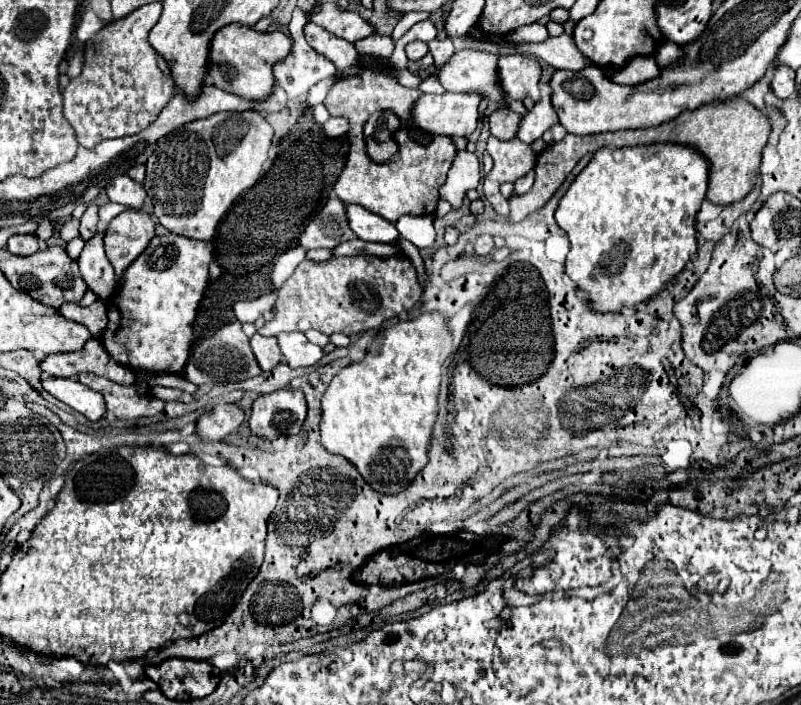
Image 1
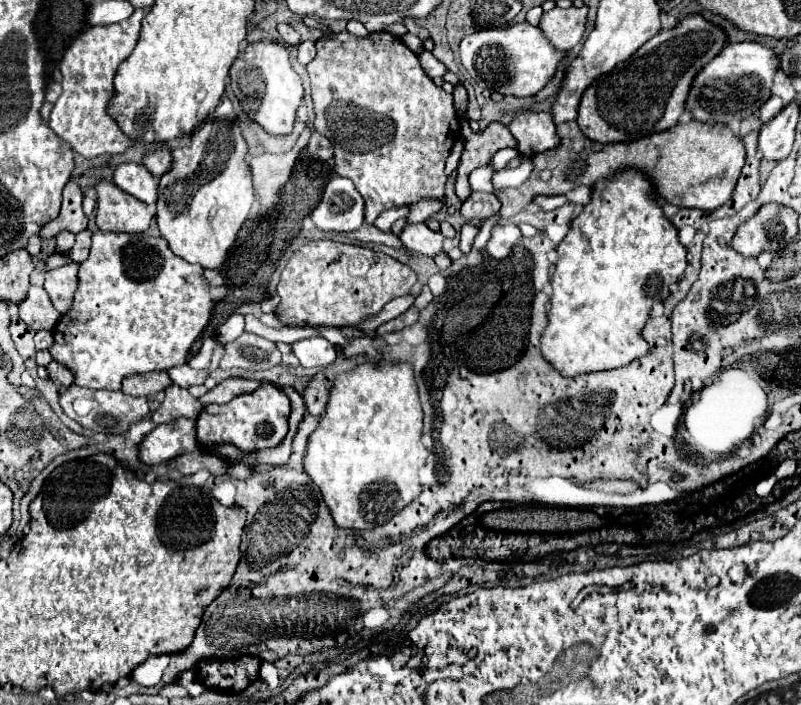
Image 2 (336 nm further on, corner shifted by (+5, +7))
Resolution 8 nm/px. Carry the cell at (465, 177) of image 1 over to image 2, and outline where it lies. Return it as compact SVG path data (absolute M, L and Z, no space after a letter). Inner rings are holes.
M431 275L427 285L429 285L429 289L433 291L433 295L439 297L439 295L443 295L445 289L447 289L447 279L445 279L443 275Z

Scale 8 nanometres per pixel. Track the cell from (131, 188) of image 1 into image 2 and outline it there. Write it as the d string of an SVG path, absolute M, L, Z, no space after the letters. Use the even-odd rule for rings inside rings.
M125 163L119 165L115 169L115 177L113 181L117 183L119 189L123 189L125 193L137 197L139 201L153 205L157 201L157 189L159 189L159 181L157 177L153 177L143 165L139 163Z

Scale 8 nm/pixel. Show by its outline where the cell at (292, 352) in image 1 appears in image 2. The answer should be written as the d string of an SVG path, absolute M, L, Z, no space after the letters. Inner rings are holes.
M311 337L311 339L303 339L303 341L293 343L293 353L305 369L325 367L325 365L333 363L337 357L335 345L331 345L323 337Z

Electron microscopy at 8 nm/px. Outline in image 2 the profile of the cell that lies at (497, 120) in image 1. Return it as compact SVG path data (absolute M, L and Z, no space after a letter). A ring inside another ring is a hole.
M521 111L515 121L509 125L511 133L519 141L521 155L537 155L545 149L559 147L561 137L557 135L557 127L553 123L551 113L537 111Z

